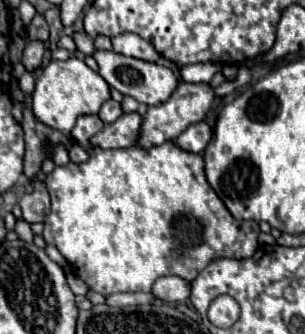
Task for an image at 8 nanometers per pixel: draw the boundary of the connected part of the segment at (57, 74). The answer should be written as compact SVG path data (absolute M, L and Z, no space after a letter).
M69 57L67 61L51 61L41 77L37 77L35 81L35 89L33 89L33 101L31 101L31 109L33 115L43 121L45 125L61 131L61 133L69 133L75 127L75 121L79 115L85 113L97 113L99 107L111 97L109 95L109 85L107 81L91 71L85 61L77 59L77 57Z

